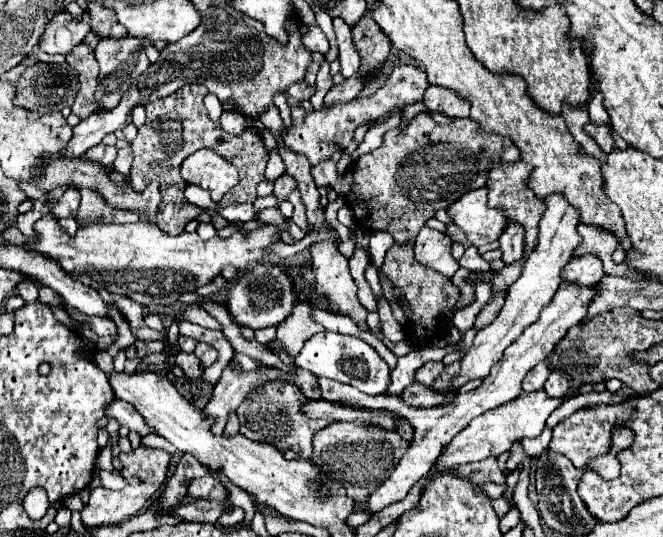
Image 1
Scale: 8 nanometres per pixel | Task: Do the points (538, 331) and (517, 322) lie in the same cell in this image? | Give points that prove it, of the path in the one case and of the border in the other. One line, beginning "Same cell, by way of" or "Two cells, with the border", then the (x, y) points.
Two cells, with the border (501, 358), (505, 350), (515, 340), (518, 340), (519, 336), (523, 335), (525, 328), (528, 328), (539, 319), (543, 308), (551, 303), (554, 295)

